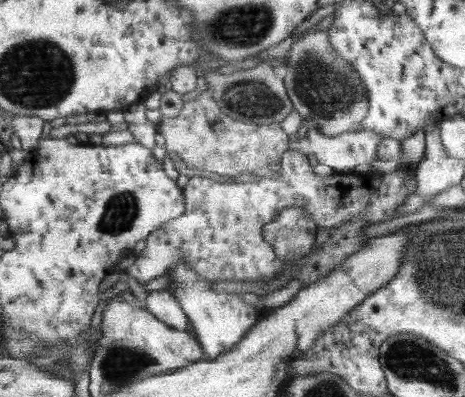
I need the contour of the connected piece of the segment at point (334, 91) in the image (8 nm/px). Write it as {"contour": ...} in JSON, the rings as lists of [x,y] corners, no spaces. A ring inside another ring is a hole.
{"contour":[[[310,29],[300,38],[287,58],[285,82],[287,93],[292,99],[295,110],[302,116],[304,125],[316,128],[326,136],[338,136],[343,132],[359,130],[359,124],[365,119],[368,110],[367,90],[360,73],[342,58],[330,44],[329,29]]]}

